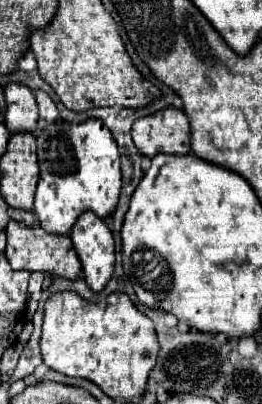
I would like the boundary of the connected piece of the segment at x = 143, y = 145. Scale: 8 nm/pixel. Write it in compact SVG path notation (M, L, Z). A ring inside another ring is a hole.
M164 109L150 117L136 119L132 139L140 155L156 157L158 153L190 153L190 125L180 109Z

